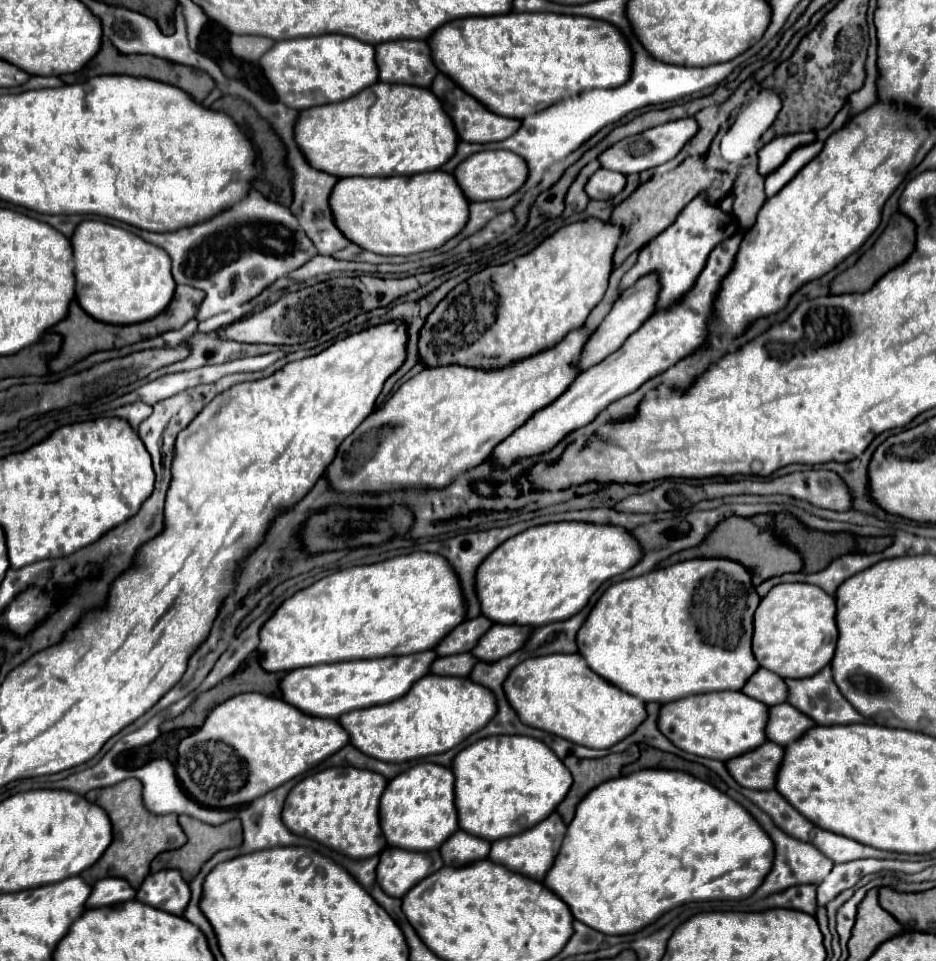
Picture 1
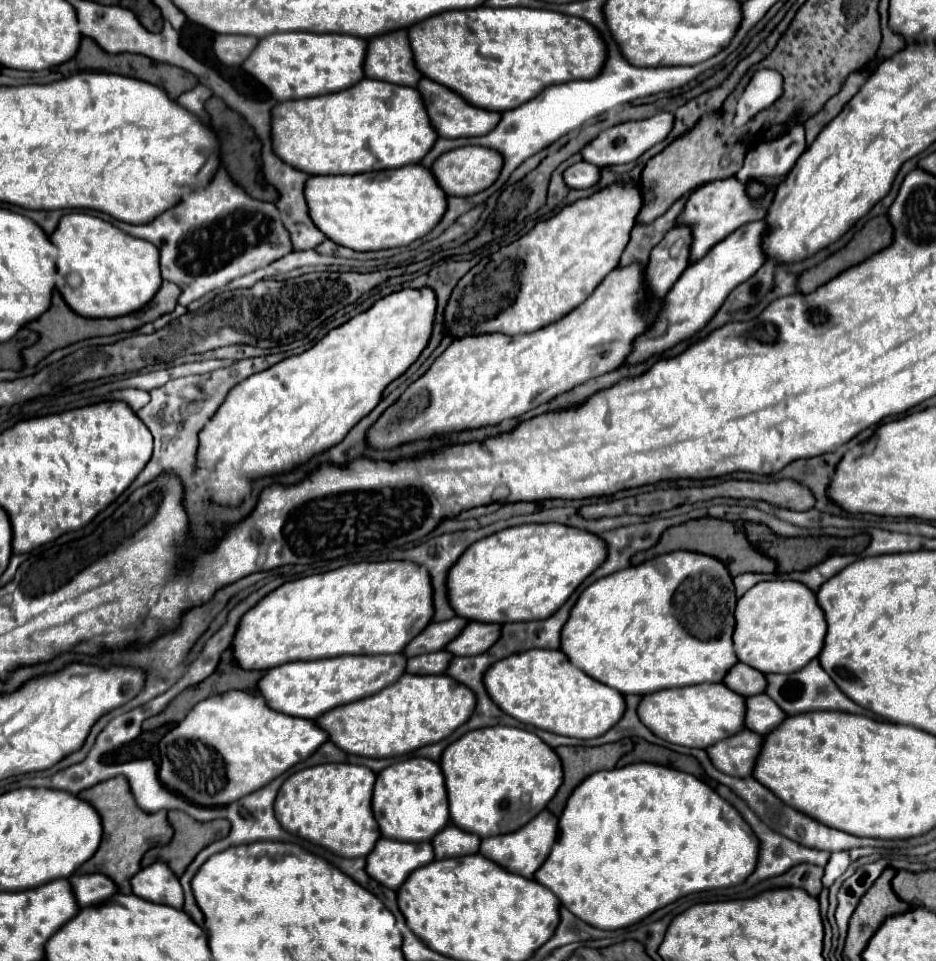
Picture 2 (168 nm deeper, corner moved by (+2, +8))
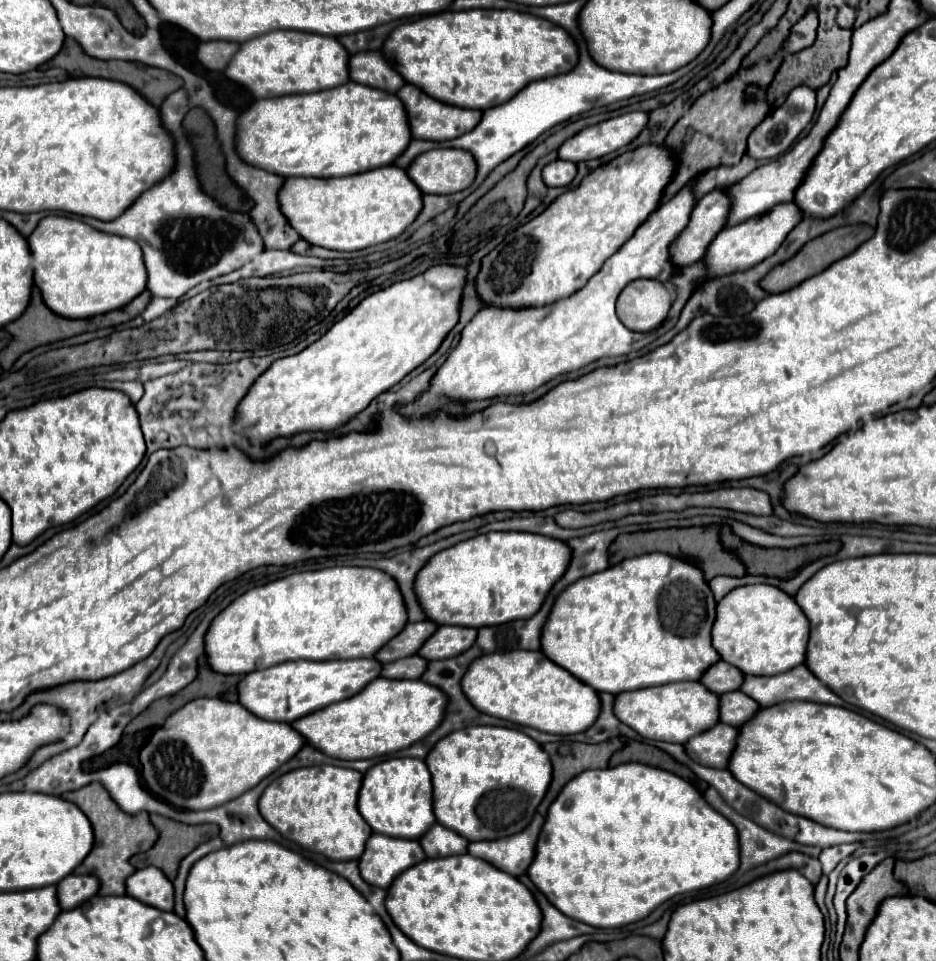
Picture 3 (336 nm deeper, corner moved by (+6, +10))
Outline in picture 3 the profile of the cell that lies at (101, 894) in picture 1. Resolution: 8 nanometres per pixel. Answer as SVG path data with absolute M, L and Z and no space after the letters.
M66 876L58 882L58 902L62 910L78 908L78 904L84 904L84 900L90 900L100 890L100 882L96 876Z

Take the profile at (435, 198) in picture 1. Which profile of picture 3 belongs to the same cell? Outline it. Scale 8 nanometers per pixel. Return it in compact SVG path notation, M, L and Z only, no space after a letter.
M382 166L346 178L286 178L280 208L300 236L330 250L362 250L398 238L420 214L424 194L398 166Z

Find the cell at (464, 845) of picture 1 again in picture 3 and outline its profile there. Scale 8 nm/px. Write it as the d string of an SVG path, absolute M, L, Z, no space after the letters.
M434 824L422 838L420 844L428 858L440 858L440 856L454 856L464 854L468 850L468 840L450 828L444 828L442 824Z

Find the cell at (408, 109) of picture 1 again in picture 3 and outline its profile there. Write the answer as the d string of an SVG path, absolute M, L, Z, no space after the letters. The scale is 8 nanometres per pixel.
M348 82L338 88L312 94L290 94L256 100L248 110L240 114L236 132L238 152L248 164L270 170L284 178L290 176L332 178L332 176L360 174L370 168L392 164L408 148L410 142L412 132L408 130L408 114L404 112L404 104L400 104L398 96L356 82Z

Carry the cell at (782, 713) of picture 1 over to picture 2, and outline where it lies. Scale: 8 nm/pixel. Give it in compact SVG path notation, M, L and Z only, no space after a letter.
M766 694L746 698L744 726L754 730L756 734L768 734L774 726L778 726L784 720L784 716L786 714Z

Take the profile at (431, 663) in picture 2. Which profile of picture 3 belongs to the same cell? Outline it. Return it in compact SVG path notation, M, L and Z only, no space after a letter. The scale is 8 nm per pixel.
M414 654L408 658L400 658L396 662L384 664L384 678L420 678L428 668L428 660Z

